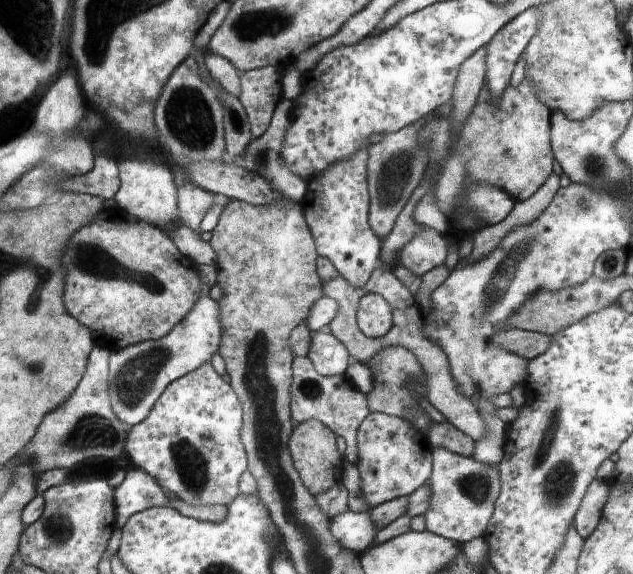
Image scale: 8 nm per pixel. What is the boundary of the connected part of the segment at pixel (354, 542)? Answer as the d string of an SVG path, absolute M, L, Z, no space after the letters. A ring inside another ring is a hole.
M368 510L347 511L331 517L333 537L348 550L363 553L371 547L379 529L372 522Z

